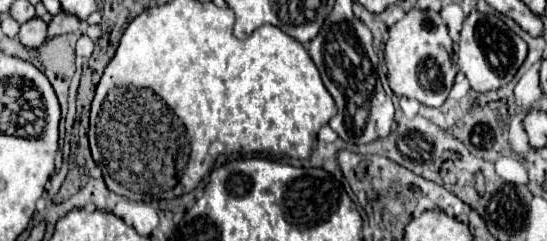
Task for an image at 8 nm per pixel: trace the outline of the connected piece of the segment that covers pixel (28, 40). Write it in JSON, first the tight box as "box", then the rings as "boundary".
{"box":[17,18,47,48],"boundary":[[[33,18],[25,24],[21,24],[17,38],[27,48],[39,48],[47,40],[47,24],[41,18]]]}

